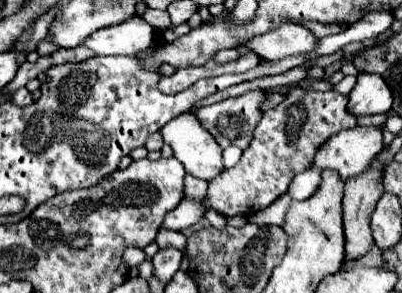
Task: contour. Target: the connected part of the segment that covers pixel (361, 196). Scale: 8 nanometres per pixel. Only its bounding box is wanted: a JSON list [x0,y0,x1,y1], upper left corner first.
[342,156,386,262]

